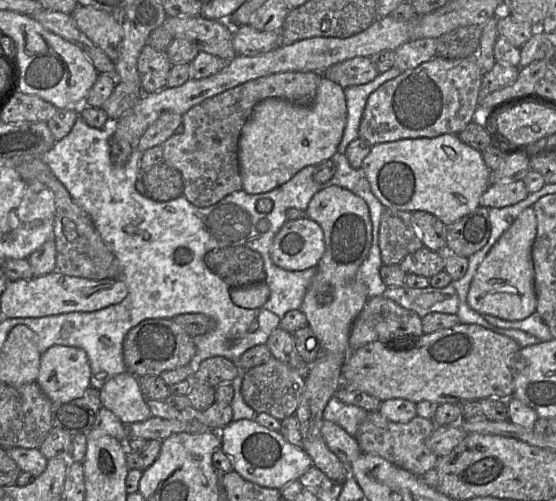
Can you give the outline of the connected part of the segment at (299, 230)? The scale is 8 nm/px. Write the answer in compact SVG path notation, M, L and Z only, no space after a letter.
M309 217L288 220L275 235L270 256L280 268L300 271L315 267L325 251L320 225Z

